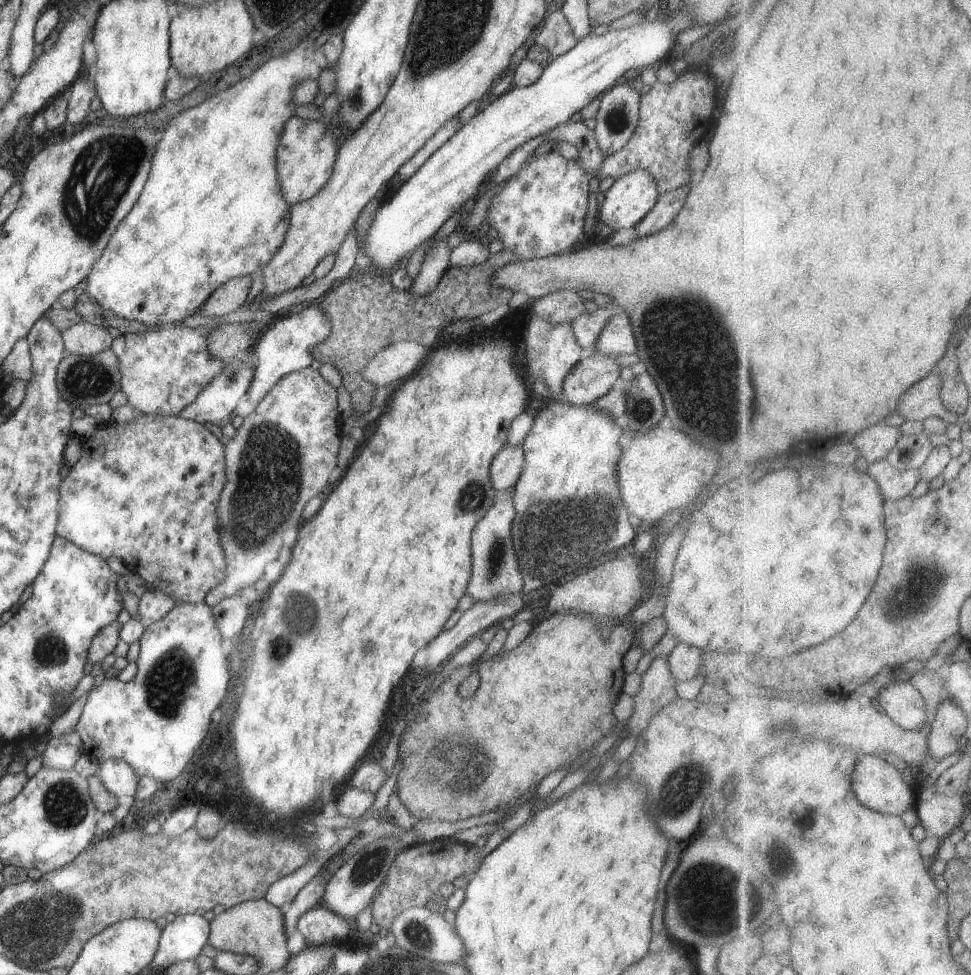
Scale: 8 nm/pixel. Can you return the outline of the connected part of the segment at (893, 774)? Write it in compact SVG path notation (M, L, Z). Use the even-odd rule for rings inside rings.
M880 755L862 756L854 772L854 792L865 805L868 805L868 808L902 816L912 809L917 809L919 802L917 792L912 790L910 782L904 780L902 771L903 769L888 760L880 758Z

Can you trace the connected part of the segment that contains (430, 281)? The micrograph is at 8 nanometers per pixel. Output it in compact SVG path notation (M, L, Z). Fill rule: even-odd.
M438 240L438 242L432 244L432 248L428 248L418 276L411 286L413 292L416 292L418 296L424 296L430 294L436 288L438 282L440 282L440 277L444 276L444 272L450 268L452 249L448 240Z

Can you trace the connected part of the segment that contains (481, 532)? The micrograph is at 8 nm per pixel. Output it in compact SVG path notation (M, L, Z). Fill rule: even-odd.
M495 499L488 514L479 520L472 531L472 574L467 584L467 592L475 602L490 602L500 594L518 594L524 588L512 542L512 520L514 520L514 503L508 500Z

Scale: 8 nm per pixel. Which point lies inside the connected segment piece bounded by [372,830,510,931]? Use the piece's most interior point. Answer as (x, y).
(416, 874)

